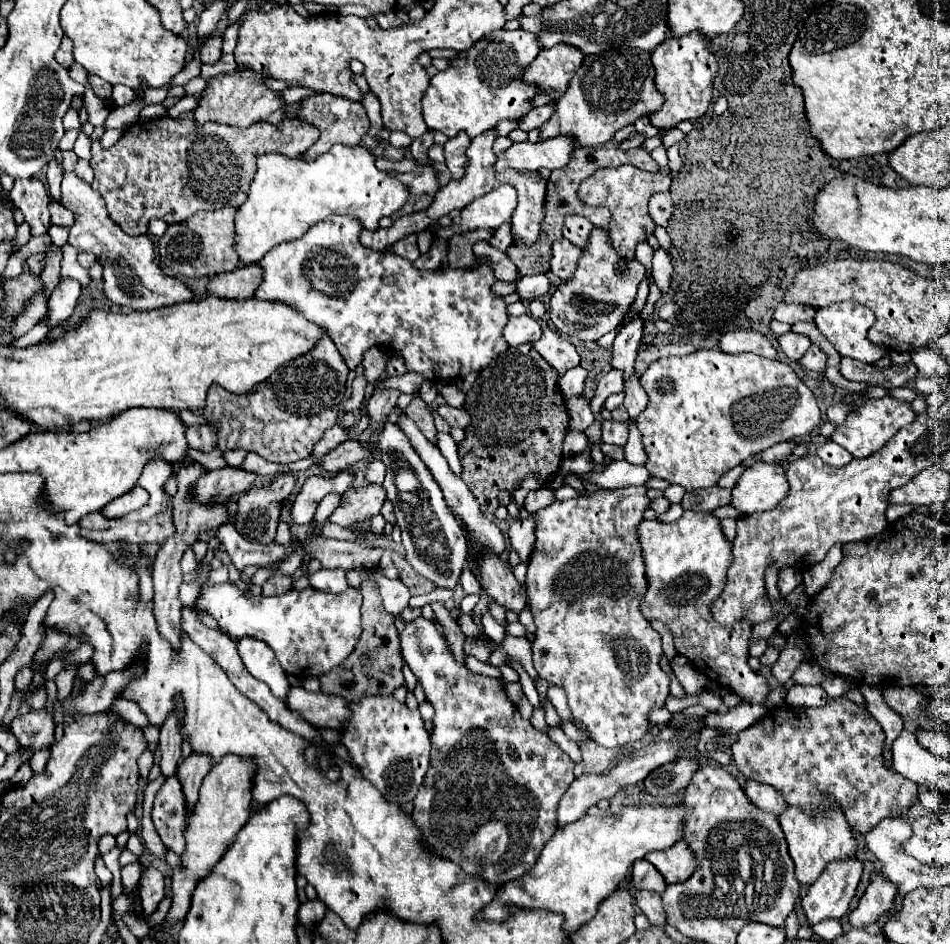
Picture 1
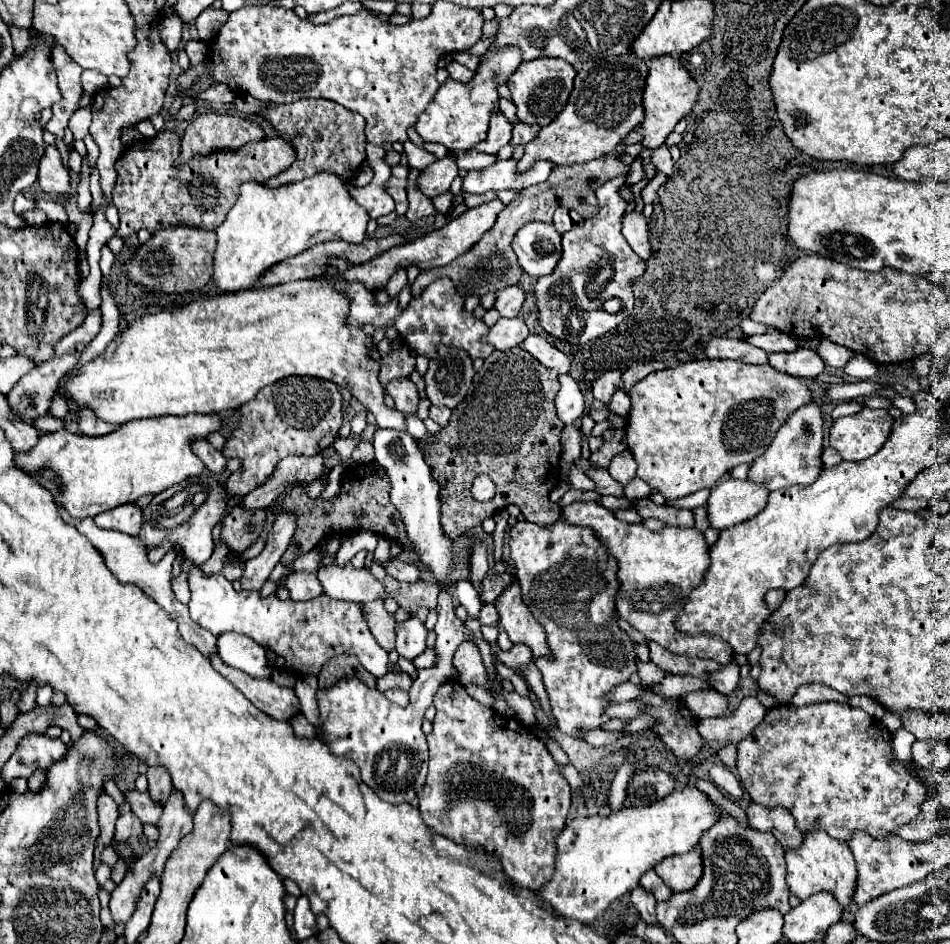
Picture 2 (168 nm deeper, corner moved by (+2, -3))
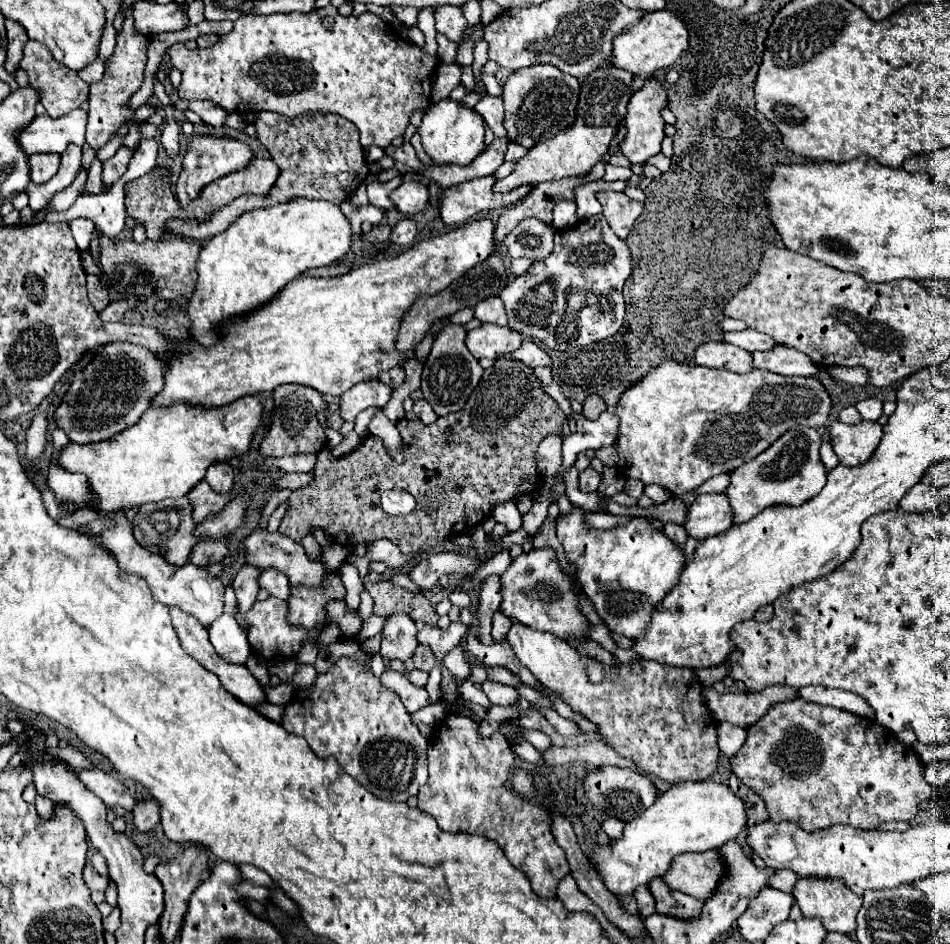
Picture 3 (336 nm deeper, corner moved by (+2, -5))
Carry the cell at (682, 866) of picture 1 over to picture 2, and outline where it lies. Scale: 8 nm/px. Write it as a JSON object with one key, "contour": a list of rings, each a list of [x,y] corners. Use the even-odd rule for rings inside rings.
{"contour":[[[694,848],[680,856],[668,856],[654,866],[654,872],[670,886],[674,892],[690,890],[700,880],[702,874],[702,858],[700,850]]]}

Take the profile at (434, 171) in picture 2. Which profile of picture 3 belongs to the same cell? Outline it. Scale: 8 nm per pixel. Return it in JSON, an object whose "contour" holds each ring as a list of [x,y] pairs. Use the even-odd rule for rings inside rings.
{"contour":[[[402,182],[392,194],[390,194],[390,200],[394,204],[394,208],[406,216],[406,218],[412,218],[416,214],[420,214],[426,204],[428,204],[428,198],[430,198],[430,192],[424,184],[420,182]]]}

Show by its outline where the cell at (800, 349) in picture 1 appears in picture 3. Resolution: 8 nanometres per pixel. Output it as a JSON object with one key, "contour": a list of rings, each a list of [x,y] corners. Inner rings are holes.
{"contour":[[[742,330],[742,332],[726,332],[724,334],[724,342],[728,344],[734,344],[738,348],[744,348],[748,352],[756,352],[756,350],[768,350],[768,348],[774,348],[776,342],[768,336],[764,336],[762,332],[758,330]]]}

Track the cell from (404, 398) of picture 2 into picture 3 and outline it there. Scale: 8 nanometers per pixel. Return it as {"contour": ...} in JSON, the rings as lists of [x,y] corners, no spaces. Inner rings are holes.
{"contour":[[[396,366],[396,368],[390,368],[386,372],[380,372],[378,380],[384,382],[384,384],[388,384],[390,388],[398,388],[404,382],[404,368]]]}

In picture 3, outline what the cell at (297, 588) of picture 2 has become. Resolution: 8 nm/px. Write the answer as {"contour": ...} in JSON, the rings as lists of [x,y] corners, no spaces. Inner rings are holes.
{"contour":[[[262,570],[262,574],[258,576],[258,586],[268,590],[272,596],[286,600],[288,598],[288,588],[290,582],[282,572],[272,572],[272,570]]]}

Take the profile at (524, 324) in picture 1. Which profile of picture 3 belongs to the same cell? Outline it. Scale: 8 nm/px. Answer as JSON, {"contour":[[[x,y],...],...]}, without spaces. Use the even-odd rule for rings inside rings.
{"contour":[[[482,324],[470,330],[466,336],[466,348],[474,358],[496,358],[516,350],[522,344],[522,336],[516,336],[508,326],[500,328],[496,324]]]}

